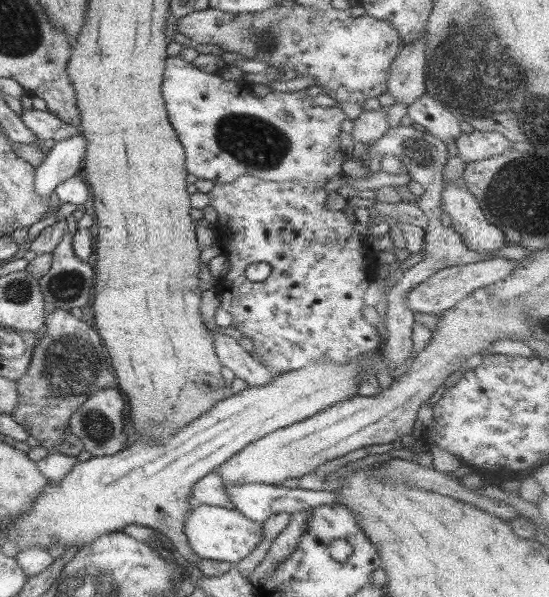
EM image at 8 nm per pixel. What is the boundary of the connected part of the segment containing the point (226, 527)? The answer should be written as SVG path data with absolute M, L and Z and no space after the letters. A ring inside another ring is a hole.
M200 505L191 509L184 522L184 532L199 558L224 563L239 563L263 542L263 523L255 523L237 509Z

